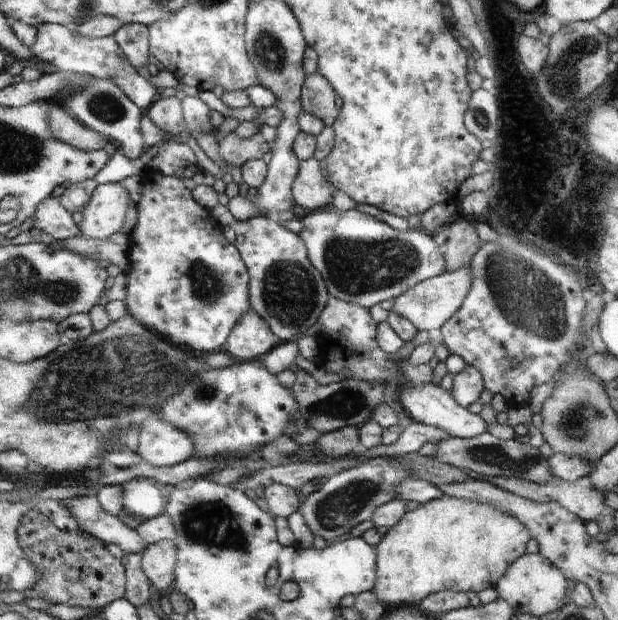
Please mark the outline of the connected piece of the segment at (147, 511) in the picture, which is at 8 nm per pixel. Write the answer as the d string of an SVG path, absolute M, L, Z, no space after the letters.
M140 478L125 487L125 507L132 516L149 520L167 511L170 496L169 486L150 478Z

